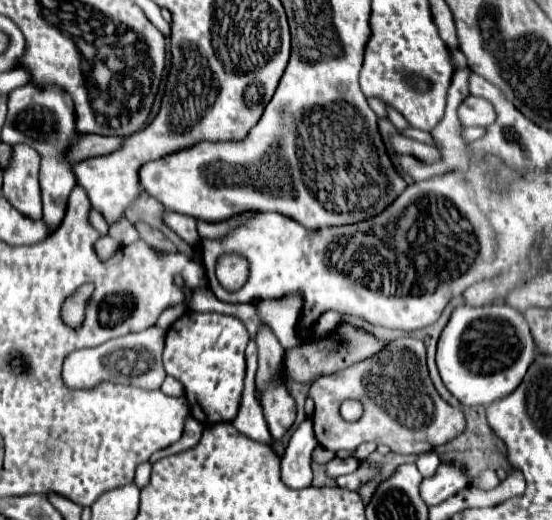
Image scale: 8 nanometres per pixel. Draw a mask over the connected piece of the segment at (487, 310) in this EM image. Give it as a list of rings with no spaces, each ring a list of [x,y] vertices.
[[[498,302],[480,308],[456,306],[440,336],[436,364],[452,396],[468,406],[488,406],[518,388],[534,356],[536,344],[522,312]]]

